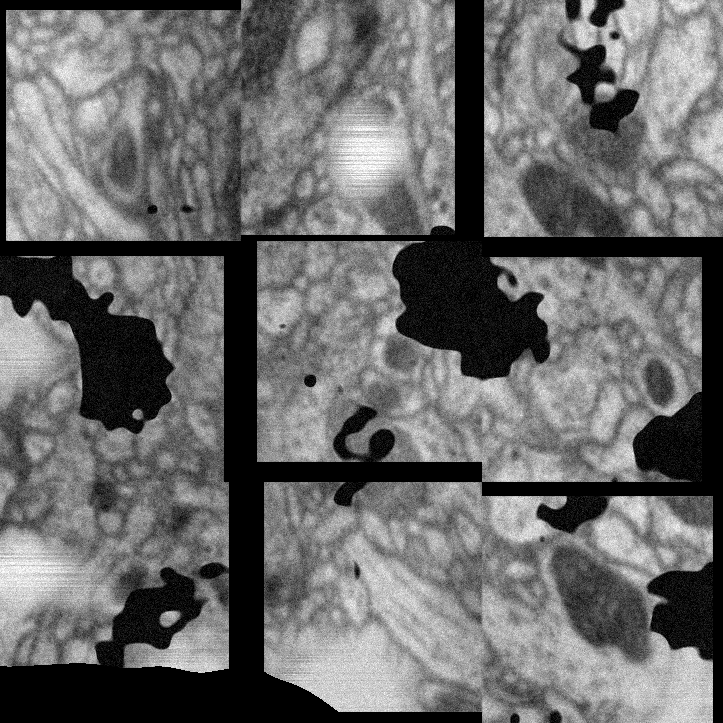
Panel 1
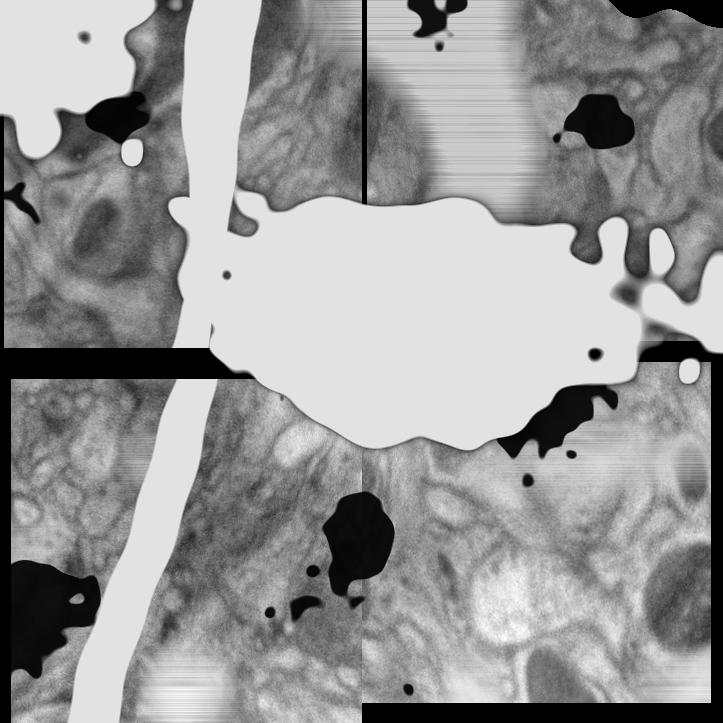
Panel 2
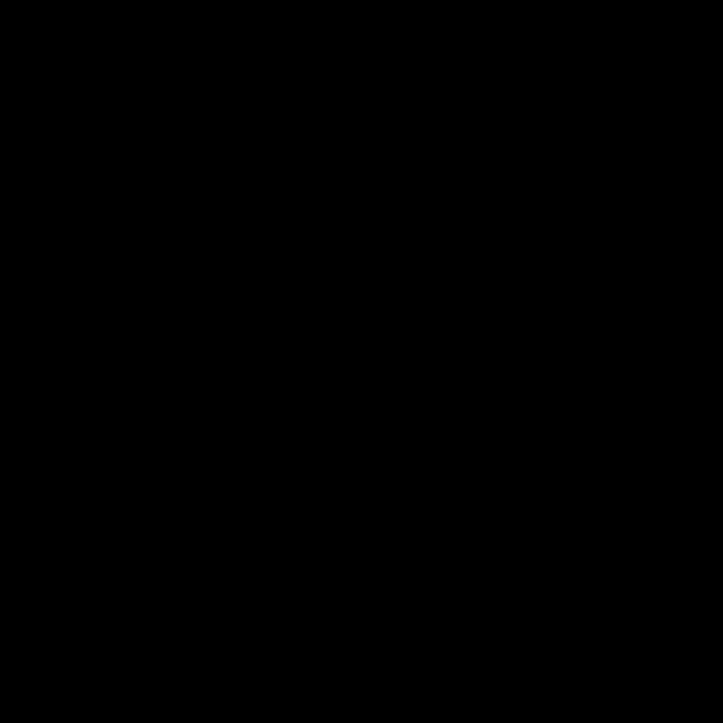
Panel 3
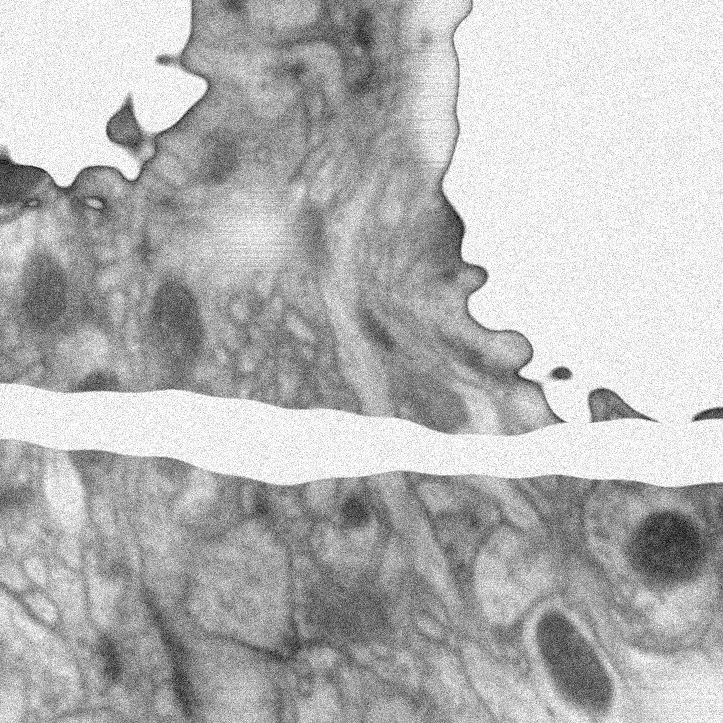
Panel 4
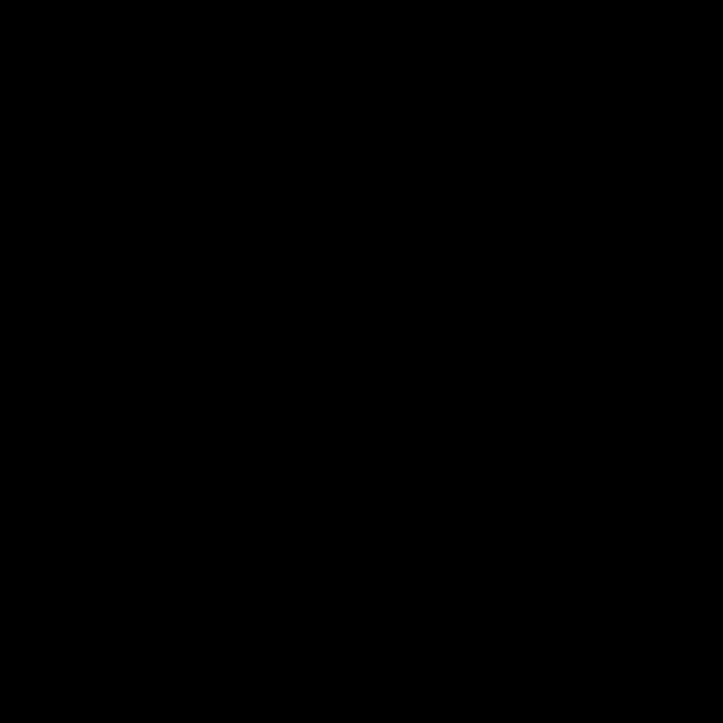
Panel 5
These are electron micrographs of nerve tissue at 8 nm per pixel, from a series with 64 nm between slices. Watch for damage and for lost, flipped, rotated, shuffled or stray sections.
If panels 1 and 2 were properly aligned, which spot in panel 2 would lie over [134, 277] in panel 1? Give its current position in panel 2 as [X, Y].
[129, 331]

